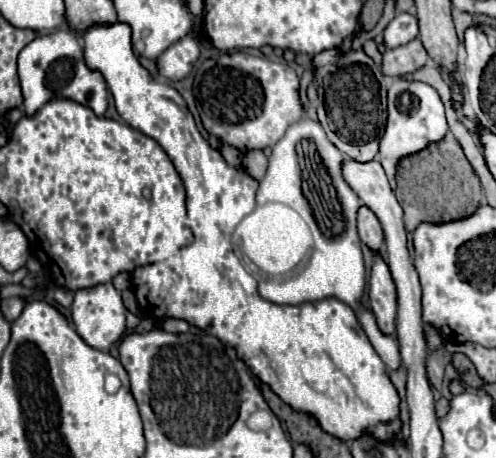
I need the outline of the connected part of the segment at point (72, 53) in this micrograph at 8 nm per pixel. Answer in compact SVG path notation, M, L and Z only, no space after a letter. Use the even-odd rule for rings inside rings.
M58 29L26 45L26 49L22 49L18 57L18 75L20 75L22 95L26 97L26 105L24 105L26 113L36 113L46 101L54 97L66 97L78 101L80 105L90 107L96 115L104 115L108 107L106 83L102 81L100 73L94 73L86 67L82 43L70 29Z

